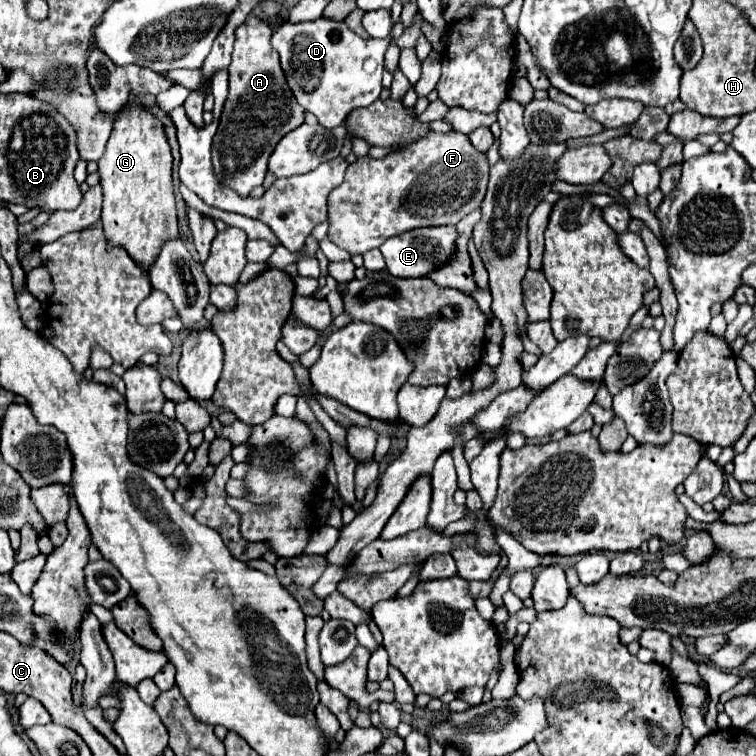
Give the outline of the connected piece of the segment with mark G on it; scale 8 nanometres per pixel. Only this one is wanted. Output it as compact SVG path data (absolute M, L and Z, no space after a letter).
M131 101L131 105L119 113L107 149L99 159L103 187L101 223L107 243L125 249L127 255L147 273L163 245L179 237L171 165L173 157L163 123Z

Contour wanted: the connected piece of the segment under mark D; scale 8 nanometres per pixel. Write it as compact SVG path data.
M321 17L317 21L281 25L273 33L271 43L281 55L281 67L295 99L313 113L323 127L333 129L341 125L353 109L367 107L379 99L383 55L389 47L389 39L363 39L347 29L343 21Z

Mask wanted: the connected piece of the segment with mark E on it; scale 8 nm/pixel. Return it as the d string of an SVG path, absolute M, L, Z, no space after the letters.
M453 225L449 227L427 227L427 229L413 229L407 231L403 235L395 235L391 239L387 239L379 249L385 257L387 263L387 271L395 277L421 277L427 271L443 265L451 253L455 251L455 239L457 239L457 231Z

